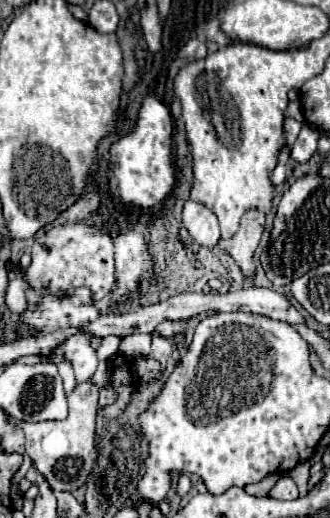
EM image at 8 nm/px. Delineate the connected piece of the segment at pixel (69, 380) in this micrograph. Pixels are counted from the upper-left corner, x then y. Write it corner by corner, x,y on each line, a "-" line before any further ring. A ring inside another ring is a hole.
61,363
59,365
59,375
63,377
63,385
65,385
65,393
69,395
73,389
75,389
75,375
73,375
73,369
67,367
67,363

